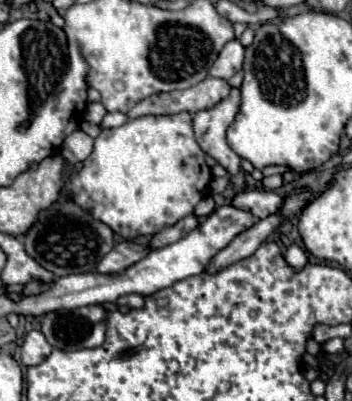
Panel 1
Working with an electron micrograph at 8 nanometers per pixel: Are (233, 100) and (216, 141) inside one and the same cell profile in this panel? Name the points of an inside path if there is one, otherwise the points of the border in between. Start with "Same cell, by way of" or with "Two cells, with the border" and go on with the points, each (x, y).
Same cell, by way of (217, 118)

